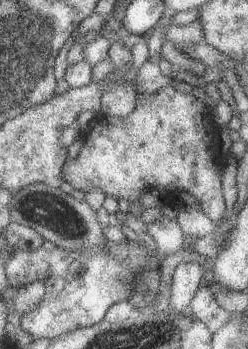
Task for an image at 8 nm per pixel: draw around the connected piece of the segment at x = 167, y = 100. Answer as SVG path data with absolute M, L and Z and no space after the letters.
M172 85L155 92L154 94L143 94L143 92L138 94L138 108L127 117L111 117L111 116L99 116L99 122L97 122L97 128L95 130L91 130L84 137L85 144L82 148L81 154L72 162L69 162L69 165L64 170L64 177L67 182L69 182L74 189L77 188L86 188L89 186L98 186L101 190L104 190L105 193L109 196L113 197L121 197L124 199L130 200L131 210L130 212L141 219L141 214L143 214L144 210L141 208L141 198L143 198L143 192L153 190L153 188L157 188L157 190L161 190L161 192L189 192L189 194L193 194L197 200L199 200L199 204L201 204L201 211L208 217L213 220L217 226L222 229L222 221L221 218L225 216L225 212L231 206L231 202L227 201L224 196L223 186L222 186L222 174L221 174L221 165L220 161L222 157L217 158L215 160L215 156L213 156L211 152L211 142L215 140L215 136L219 137L220 128L217 128L215 124L214 118L212 117L211 110L209 106L203 104L199 98L195 98L193 94L187 94L187 92L180 92L173 88Z

